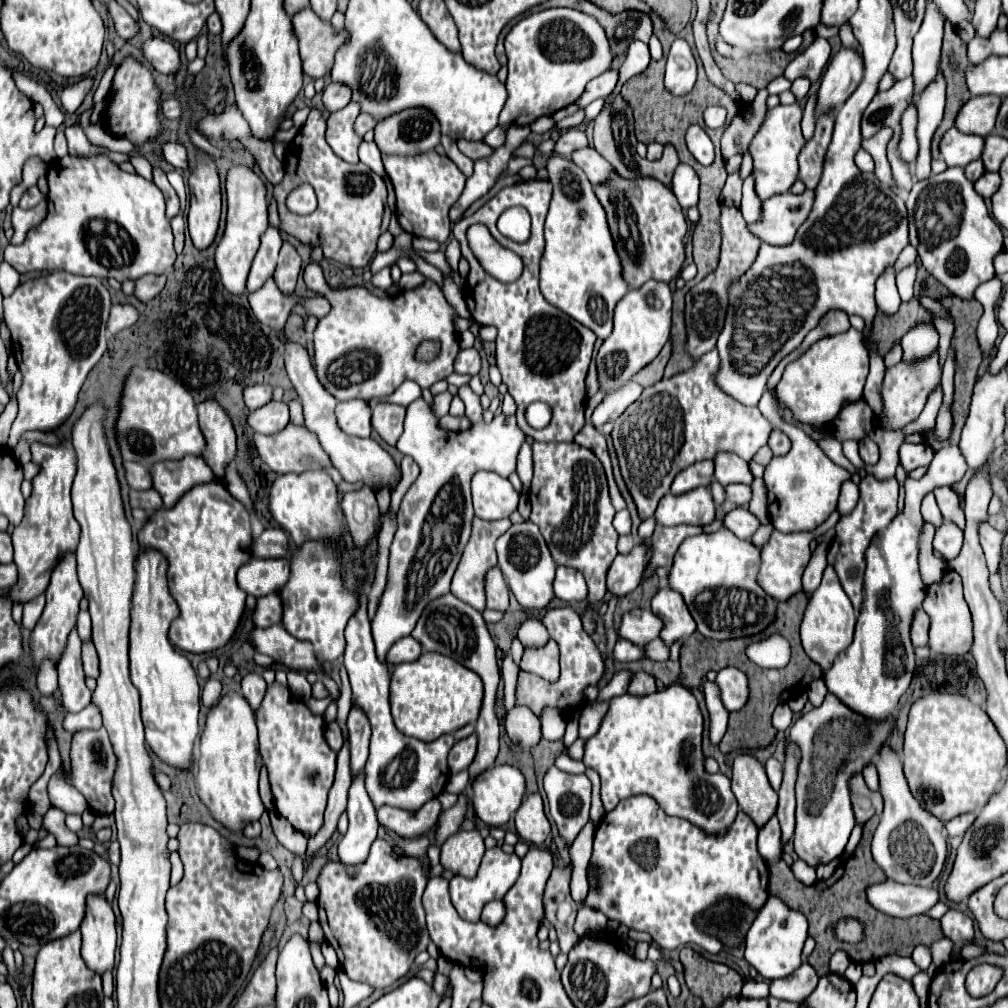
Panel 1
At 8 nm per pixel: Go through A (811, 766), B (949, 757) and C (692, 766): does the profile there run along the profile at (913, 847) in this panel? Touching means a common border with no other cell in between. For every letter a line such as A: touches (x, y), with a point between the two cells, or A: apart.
A: touches (878, 750)
B: touches (917, 799)
C: apart

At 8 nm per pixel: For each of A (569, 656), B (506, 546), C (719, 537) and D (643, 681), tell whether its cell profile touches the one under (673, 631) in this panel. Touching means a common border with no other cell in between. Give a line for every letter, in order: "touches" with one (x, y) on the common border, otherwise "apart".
A: apart
B: apart
C: touches (684, 604)
D: apart

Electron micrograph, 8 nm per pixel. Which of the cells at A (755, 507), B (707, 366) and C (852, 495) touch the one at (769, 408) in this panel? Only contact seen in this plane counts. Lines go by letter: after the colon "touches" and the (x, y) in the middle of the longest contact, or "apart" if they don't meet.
A: touches (767, 494)
B: touches (764, 416)
C: touches (839, 492)

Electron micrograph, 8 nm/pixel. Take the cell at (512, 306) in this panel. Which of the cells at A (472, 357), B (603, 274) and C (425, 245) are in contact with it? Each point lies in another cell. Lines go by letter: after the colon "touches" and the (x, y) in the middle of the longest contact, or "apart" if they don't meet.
A: apart
B: touches (540, 265)
C: apart

